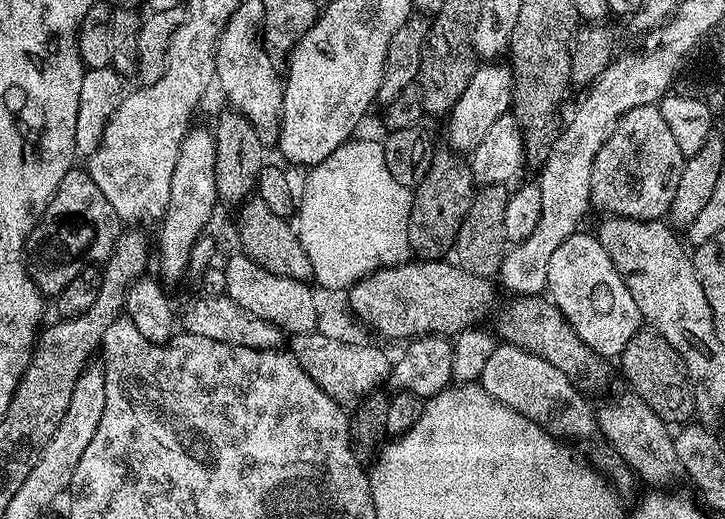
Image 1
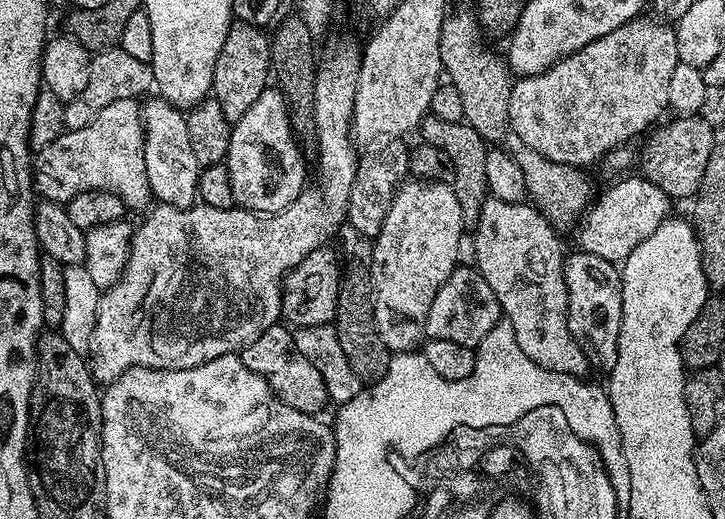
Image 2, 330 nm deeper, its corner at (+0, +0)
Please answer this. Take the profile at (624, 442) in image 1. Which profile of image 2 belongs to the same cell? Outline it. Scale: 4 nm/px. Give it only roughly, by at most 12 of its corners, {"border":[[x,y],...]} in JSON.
{"border":[[489,198],[474,267],[522,354],[587,377],[565,249],[531,203]]}

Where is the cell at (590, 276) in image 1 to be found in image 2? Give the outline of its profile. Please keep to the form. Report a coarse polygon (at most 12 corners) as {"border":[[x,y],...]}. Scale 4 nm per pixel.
{"border":[[564,258],[568,325],[601,374],[618,362],[621,269]]}

